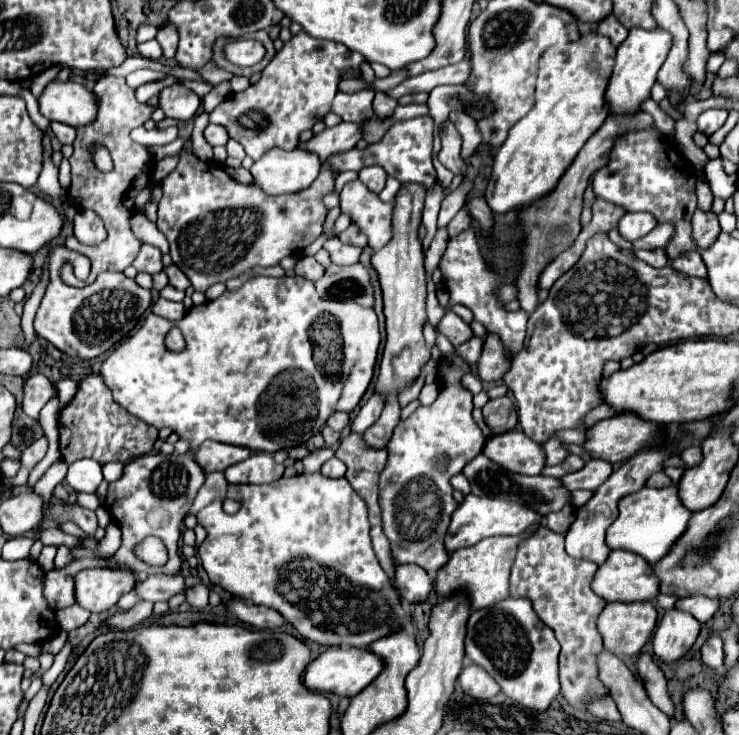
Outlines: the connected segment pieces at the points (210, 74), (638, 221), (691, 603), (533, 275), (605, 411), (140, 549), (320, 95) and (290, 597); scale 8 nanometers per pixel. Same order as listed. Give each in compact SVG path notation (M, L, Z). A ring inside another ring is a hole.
M208 62L208 64L206 64L204 68L200 68L198 72L200 72L202 78L208 80L210 84L218 84L218 82L222 82L222 80L230 80L230 78L234 78L232 72L226 72L226 70L218 68L214 62Z
M646 212L642 214L624 214L620 224L618 224L618 232L622 238L634 242L640 236L646 236L658 222L654 220L654 216L648 216Z
M688 596L688 598L680 598L676 602L676 610L682 610L682 612L688 612L692 614L698 622L706 622L714 616L714 612L718 610L718 600L708 600L706 596Z
M636 112L634 116L624 116L624 114L610 114L606 118L606 122L600 126L600 130L596 134L590 136L590 140L584 144L584 148L578 152L574 164L570 164L570 168L564 172L564 176L558 180L556 188L552 192L548 192L546 196L542 196L540 200L528 204L522 212L520 212L520 224L526 232L526 242L524 242L524 268L516 280L520 294L520 306L524 312L532 314L538 306L538 278L542 274L542 270L566 248L570 248L576 240L576 236L580 234L580 214L582 214L582 194L588 186L588 178L592 176L592 172L596 172L598 168L602 168L602 164L608 164L608 152L612 148L612 140L616 140L616 136L620 136L626 130L640 130L646 126L652 126L654 120L650 114L646 112Z
M602 404L602 406L598 406L598 408L594 408L592 412L588 412L588 416L584 418L584 422L586 422L586 426L594 426L596 422L600 422L600 420L606 420L606 418L612 418L612 416L616 416L618 412L612 408L612 406L608 406L608 404Z
M150 536L150 538L144 540L142 544L138 544L138 546L136 546L136 554L138 554L144 562L148 562L148 564L152 564L152 566L160 566L160 564L166 560L166 548L164 548L164 544L162 544L160 540L156 540L154 536Z
M300 32L272 58L264 68L260 82L248 86L244 92L230 94L214 108L210 122L224 126L228 136L238 140L252 160L260 160L260 156L272 148L294 150L300 132L312 128L330 112L340 74L346 68L360 68L362 62L364 58L350 52L344 44L316 40L306 32Z
M300 474L300 476L292 476L292 478L280 478L272 484L228 484L226 490L226 498L232 500L240 500L242 508L236 514L226 514L222 508L222 498L216 498L214 502L210 502L208 506L204 506L196 518L198 524L204 526L204 530L208 532L206 540L198 546L198 556L202 560L202 568L206 570L208 578L212 584L222 586L224 590L228 590L234 596L240 596L244 600L252 600L254 604L260 606L268 606L268 608L276 608L292 626L296 626L296 630L318 644L324 646L356 646L356 648L368 648L374 640L388 636L404 626L410 624L410 616L404 612L394 588L390 586L390 580L386 576L386 572L382 570L382 566L378 564L378 558L372 550L372 540L370 540L370 522L368 522L368 508L366 502L354 492L354 488L350 486L350 482L346 478L326 478L322 474Z

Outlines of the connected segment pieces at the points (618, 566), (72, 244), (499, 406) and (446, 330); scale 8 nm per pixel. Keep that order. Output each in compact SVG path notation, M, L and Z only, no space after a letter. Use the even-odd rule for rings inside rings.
M612 550L604 566L598 568L592 590L608 602L644 602L658 596L658 578L652 570L652 564L648 564L642 556L628 550Z
M114 76L100 78L94 86L94 94L98 98L98 112L96 112L94 122L76 128L78 136L74 140L74 154L70 156L72 184L68 188L68 196L70 200L74 200L78 208L90 208L92 212L96 212L106 224L106 232L110 234L98 246L84 246L76 238L66 240L68 250L74 250L90 258L92 272L88 276L88 282L92 282L100 272L124 272L124 268L134 262L142 246L142 242L130 230L130 216L136 212L134 198L150 182L152 156L148 154L146 146L140 146L130 138L130 132L132 128L142 126L152 116L152 110L154 110L152 106L140 104L134 98L134 90L128 88L124 78L114 78ZM94 146L104 146L110 152L114 160L112 172L104 174L96 168L94 158L92 158Z
M508 396L488 400L488 404L482 408L482 412L484 412L484 422L492 434L508 432L518 424L516 408Z
M446 310L440 324L436 326L436 332L446 336L452 346L460 346L460 344L464 344L466 340L470 340L474 336L470 326L460 316L456 316L452 310Z

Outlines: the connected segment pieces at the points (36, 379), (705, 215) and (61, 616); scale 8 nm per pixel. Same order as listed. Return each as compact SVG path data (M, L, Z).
M32 374L24 382L24 398L22 398L22 410L26 416L38 420L42 406L50 400L54 394L54 384L44 374Z
M696 208L694 216L692 216L692 236L698 244L700 250L708 248L716 236L720 234L720 224L718 224L718 216L712 210L700 210Z
M64 608L64 610L56 612L56 622L64 632L70 632L70 630L86 624L88 618L90 618L90 612L82 610L82 608Z

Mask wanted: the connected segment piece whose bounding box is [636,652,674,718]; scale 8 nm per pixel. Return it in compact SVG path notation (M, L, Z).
M640 652L636 668L638 668L638 674L640 674L642 682L644 682L644 688L646 688L648 696L650 696L650 700L662 712L666 712L672 718L674 706L672 706L672 700L670 700L668 690L666 690L666 678L664 678L662 670L658 668L658 664L654 662L654 658L648 652Z

